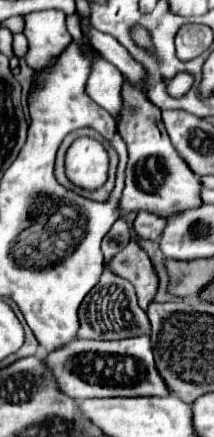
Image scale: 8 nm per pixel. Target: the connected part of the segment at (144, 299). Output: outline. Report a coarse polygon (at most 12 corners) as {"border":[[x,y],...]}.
{"border":[[135,238],[109,262],[113,274],[129,280],[147,310],[159,278]]}

